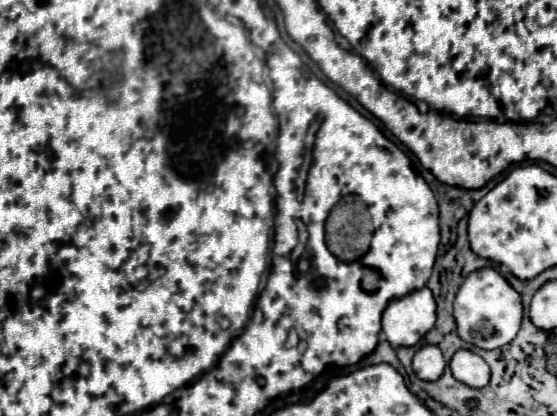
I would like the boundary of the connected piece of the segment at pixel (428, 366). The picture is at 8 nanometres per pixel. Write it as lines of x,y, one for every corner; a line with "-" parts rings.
423,345
423,347
419,347
419,351
413,357
413,371
423,381
439,379
445,365
447,363
445,363
443,353
437,345

